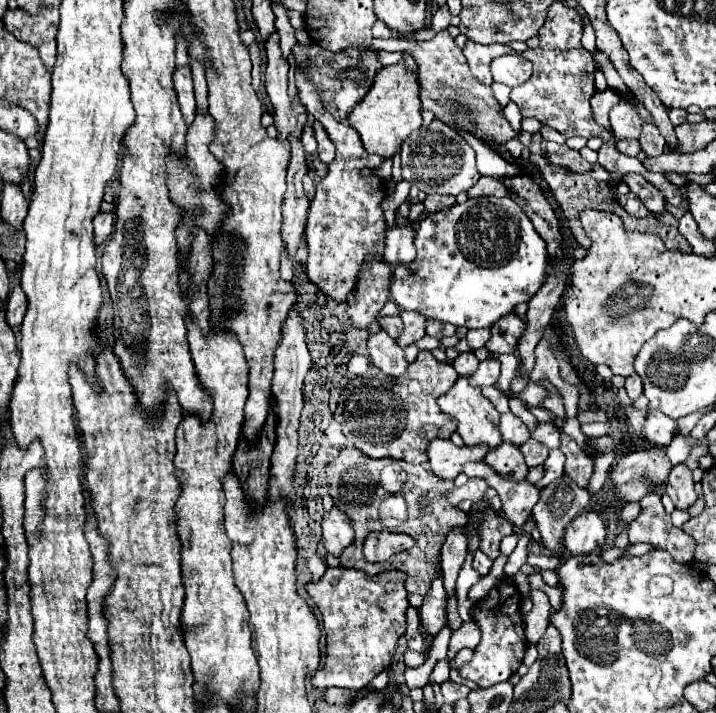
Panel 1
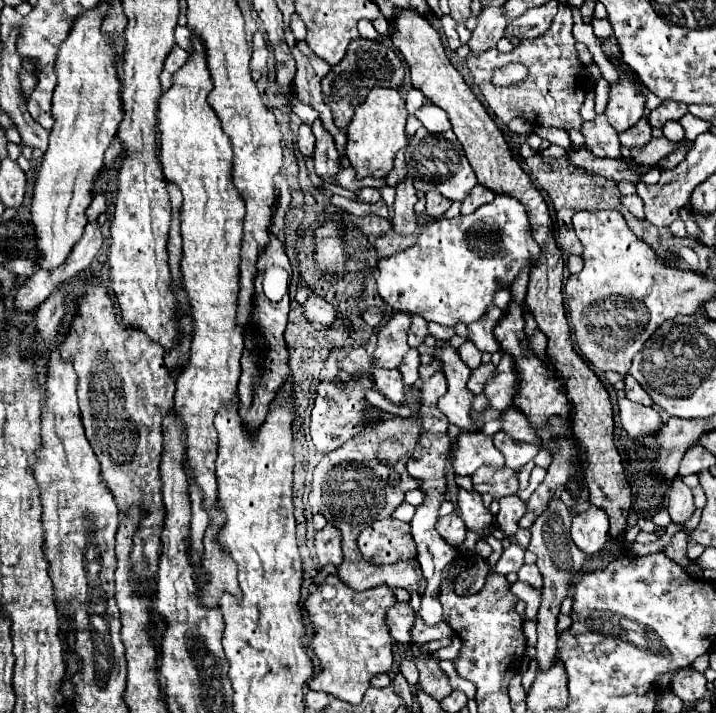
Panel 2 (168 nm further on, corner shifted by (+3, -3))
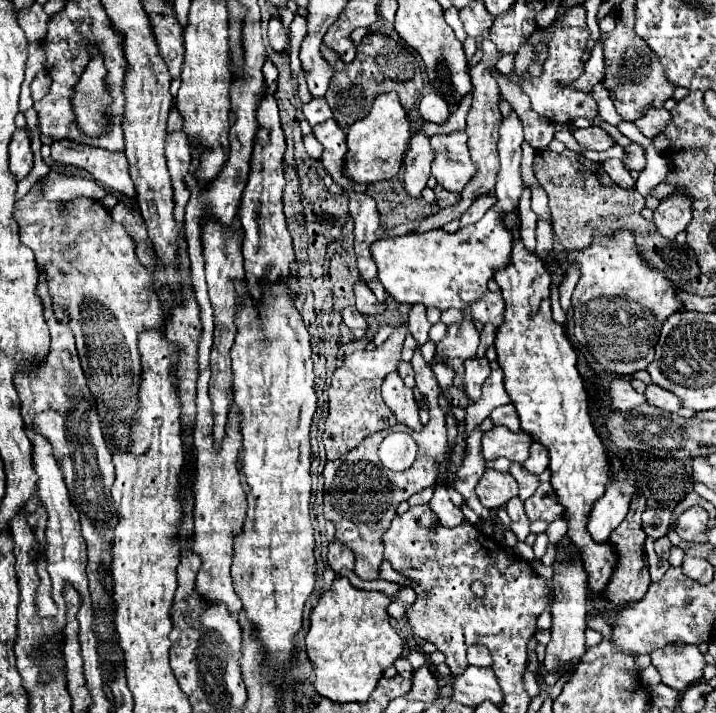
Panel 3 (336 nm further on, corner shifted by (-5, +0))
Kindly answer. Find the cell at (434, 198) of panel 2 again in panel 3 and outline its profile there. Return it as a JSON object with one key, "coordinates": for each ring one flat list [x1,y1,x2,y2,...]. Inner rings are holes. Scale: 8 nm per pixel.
{"coordinates":[[436,186,436,188,434,188,434,194,436,194,436,204,438,204,438,208,448,208,448,206,454,206,454,204,458,202,458,194,448,192,448,190,444,190,442,186]]}

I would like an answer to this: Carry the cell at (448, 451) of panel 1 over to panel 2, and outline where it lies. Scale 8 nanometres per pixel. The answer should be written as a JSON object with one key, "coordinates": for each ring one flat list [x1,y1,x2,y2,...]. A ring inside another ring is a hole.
{"coordinates":[[464,431,458,437,458,449,452,451,452,467,456,475,474,475,474,471,482,465,500,471,504,467,502,453,498,451,490,435,482,431,474,431,474,433]]}

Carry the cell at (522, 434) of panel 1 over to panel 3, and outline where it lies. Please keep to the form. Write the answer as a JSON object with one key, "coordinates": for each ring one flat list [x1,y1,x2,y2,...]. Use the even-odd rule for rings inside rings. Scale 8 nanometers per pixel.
{"coordinates":[[532,442,530,444,530,456,528,460,522,464,530,474,542,474,550,464,550,458,548,458,548,452,542,444,538,442]]}

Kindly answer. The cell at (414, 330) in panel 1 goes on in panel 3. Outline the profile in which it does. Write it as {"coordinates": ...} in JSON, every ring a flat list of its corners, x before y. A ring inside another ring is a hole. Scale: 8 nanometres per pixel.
{"coordinates":[[408,322,396,326,394,332,388,336,388,340,380,344,376,350,354,352,344,360,340,368,334,370,332,382,328,388,330,408,328,408,328,416,324,422,324,434,322,434,328,460,338,460,342,454,356,448,368,434,396,424,394,412,390,412,390,408,386,408,386,402,382,400,380,386,382,386,384,376,398,368,406,332,408,332]]}

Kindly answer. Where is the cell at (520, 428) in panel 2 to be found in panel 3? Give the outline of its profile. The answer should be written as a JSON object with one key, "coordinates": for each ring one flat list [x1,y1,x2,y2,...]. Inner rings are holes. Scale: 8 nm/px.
{"coordinates":[[506,404,506,406,498,406,492,410,490,418,494,420,494,424,504,424,506,428,510,428,512,432,518,432,520,430,520,420,516,416,516,410,514,410,514,404]]}

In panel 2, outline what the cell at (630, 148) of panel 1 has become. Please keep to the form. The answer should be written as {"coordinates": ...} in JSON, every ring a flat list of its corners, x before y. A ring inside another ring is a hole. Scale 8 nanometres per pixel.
{"coordinates":[[644,115,640,119,640,123,634,127,634,129,628,129,624,133,620,133,620,143,624,147,640,147,640,145,646,145,648,141,652,139,652,125,648,123,648,117]]}

